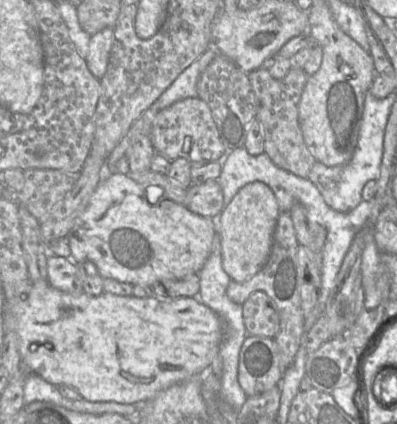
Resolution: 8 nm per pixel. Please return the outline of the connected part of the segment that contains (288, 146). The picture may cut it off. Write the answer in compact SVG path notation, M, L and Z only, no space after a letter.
M267 67L247 75L258 102L255 120L260 123L264 132L264 153L279 168L301 178L308 178L316 159L304 142L298 122L298 105L308 76L302 69L291 68L282 79L274 79Z

